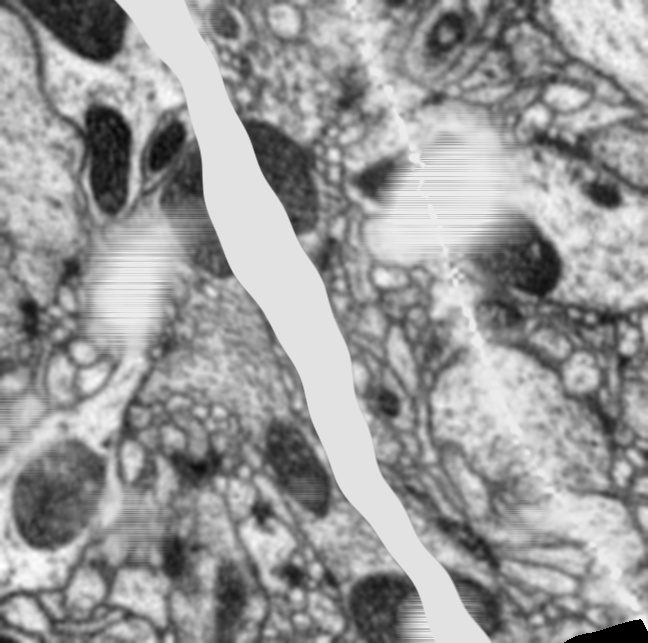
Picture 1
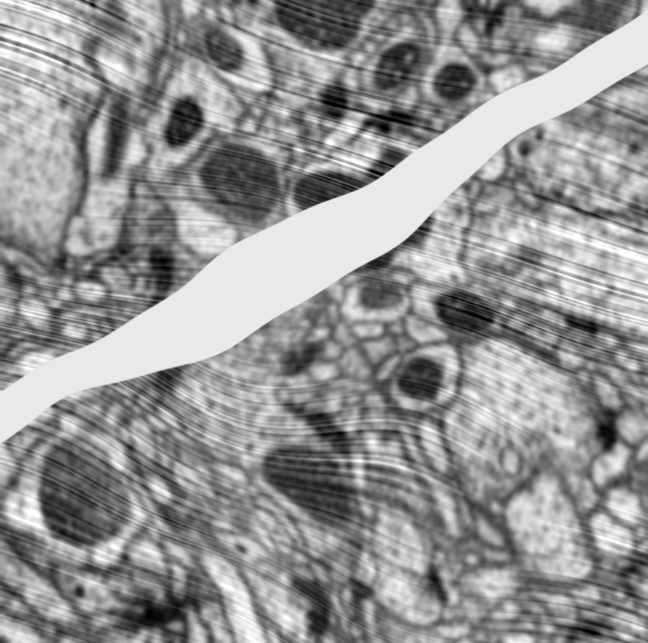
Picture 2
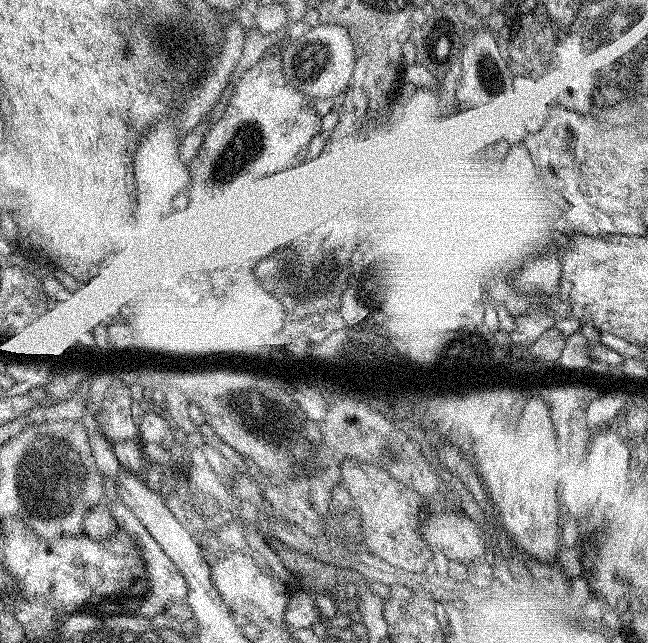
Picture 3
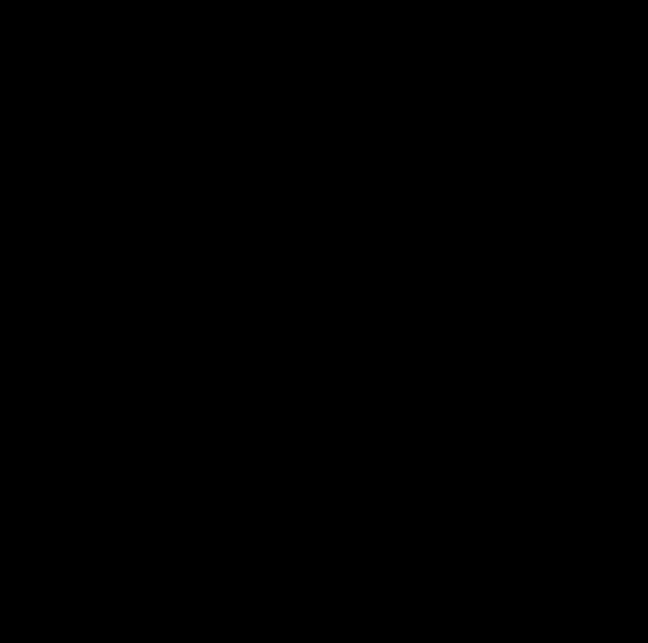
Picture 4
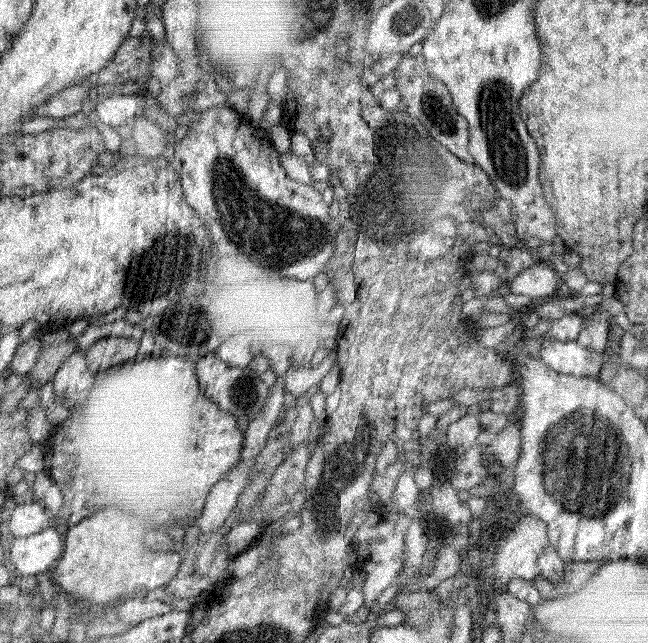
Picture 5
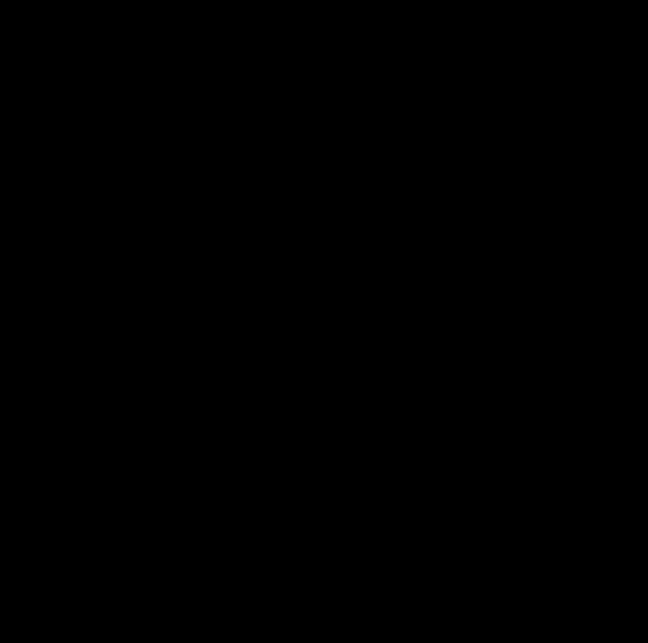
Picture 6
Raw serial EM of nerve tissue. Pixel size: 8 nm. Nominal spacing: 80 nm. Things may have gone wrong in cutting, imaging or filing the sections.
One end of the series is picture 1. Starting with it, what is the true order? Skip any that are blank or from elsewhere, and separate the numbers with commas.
1, 5, 2, 3

